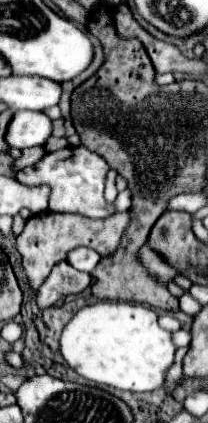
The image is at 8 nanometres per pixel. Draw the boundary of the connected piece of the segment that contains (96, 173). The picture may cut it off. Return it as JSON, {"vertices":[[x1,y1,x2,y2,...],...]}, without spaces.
{"vertices":[[78,145,78,147,64,147,60,151,46,153,36,165,26,167,24,171,20,171,16,175,16,179,20,179,20,183,24,183,24,185,48,183,52,187,50,207,48,209,54,211,54,213,82,213,84,217,108,217,108,215,114,213,114,205,106,203,106,199,104,199,104,179,106,179,106,173,108,173,108,163,100,155,96,155,94,151]]}

